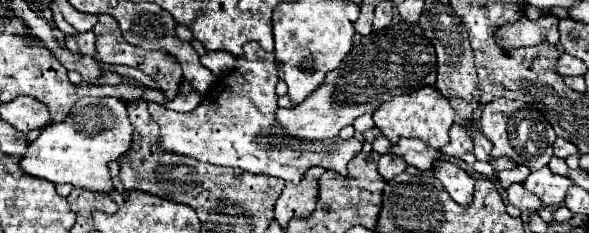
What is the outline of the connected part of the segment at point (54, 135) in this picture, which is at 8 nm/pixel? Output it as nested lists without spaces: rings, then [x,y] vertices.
[[[83,97],[79,99],[63,123],[47,125],[41,135],[29,143],[27,155],[21,159],[21,169],[33,177],[51,183],[71,183],[73,187],[99,191],[109,195],[113,181],[109,163],[129,151],[133,127],[127,117],[127,103],[117,97]]]

